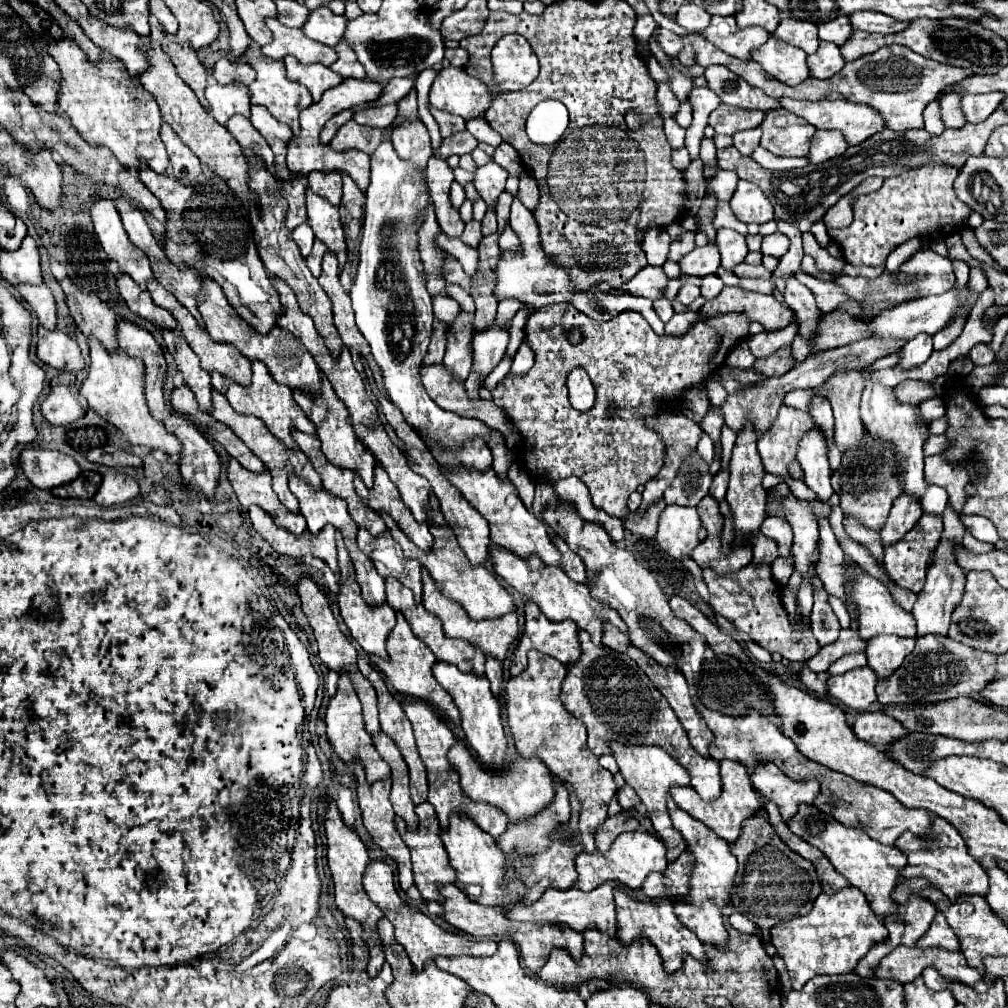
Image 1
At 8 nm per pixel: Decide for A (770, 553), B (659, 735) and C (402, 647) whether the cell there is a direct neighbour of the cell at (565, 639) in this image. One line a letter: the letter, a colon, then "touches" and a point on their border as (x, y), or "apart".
A: apart
B: touches (580, 649)
C: apart

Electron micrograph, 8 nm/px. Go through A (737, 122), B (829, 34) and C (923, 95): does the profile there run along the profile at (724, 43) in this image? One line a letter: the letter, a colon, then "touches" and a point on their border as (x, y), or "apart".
A: apart
B: apart
C: touches (721, 49)

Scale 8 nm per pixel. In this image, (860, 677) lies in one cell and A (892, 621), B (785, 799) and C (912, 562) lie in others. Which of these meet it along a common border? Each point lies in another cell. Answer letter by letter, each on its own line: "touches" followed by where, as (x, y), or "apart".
A: apart
B: apart
C: apart

